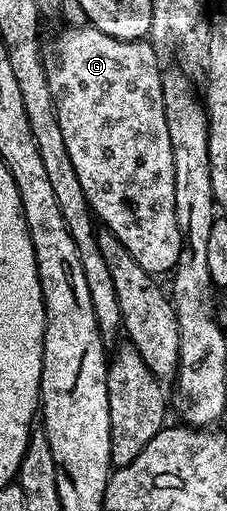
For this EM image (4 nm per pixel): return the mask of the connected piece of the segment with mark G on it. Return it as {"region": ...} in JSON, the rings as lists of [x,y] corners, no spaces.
{"region":[[[80,23],[74,29],[65,29],[53,42],[48,42],[47,52],[44,54],[45,74],[51,87],[51,95],[55,99],[55,111],[59,115],[59,131],[63,131],[63,143],[67,143],[67,152],[71,154],[71,163],[75,167],[75,175],[79,175],[79,184],[83,187],[83,195],[87,195],[89,208],[93,210],[96,220],[104,228],[111,230],[131,251],[135,263],[143,267],[143,271],[154,275],[162,275],[176,270],[177,260],[181,254],[181,232],[179,223],[175,219],[175,155],[171,151],[171,135],[167,135],[167,115],[163,107],[163,68],[158,50],[154,49],[148,40],[120,41],[103,31],[93,28],[88,23]]]}

